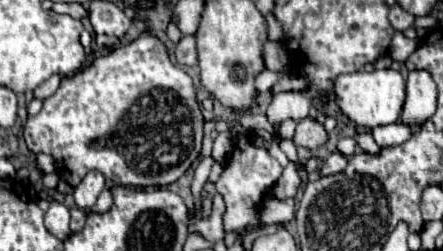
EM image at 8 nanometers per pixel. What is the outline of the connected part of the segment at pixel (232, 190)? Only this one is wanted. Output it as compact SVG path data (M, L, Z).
M250 134L240 136L236 140L234 152L230 160L226 162L218 182L216 190L224 198L226 212L224 212L224 232L240 232L244 226L252 224L258 218L258 204L262 202L264 194L278 182L282 176L282 166L276 158L270 156L270 152L262 146L256 146L250 138Z

